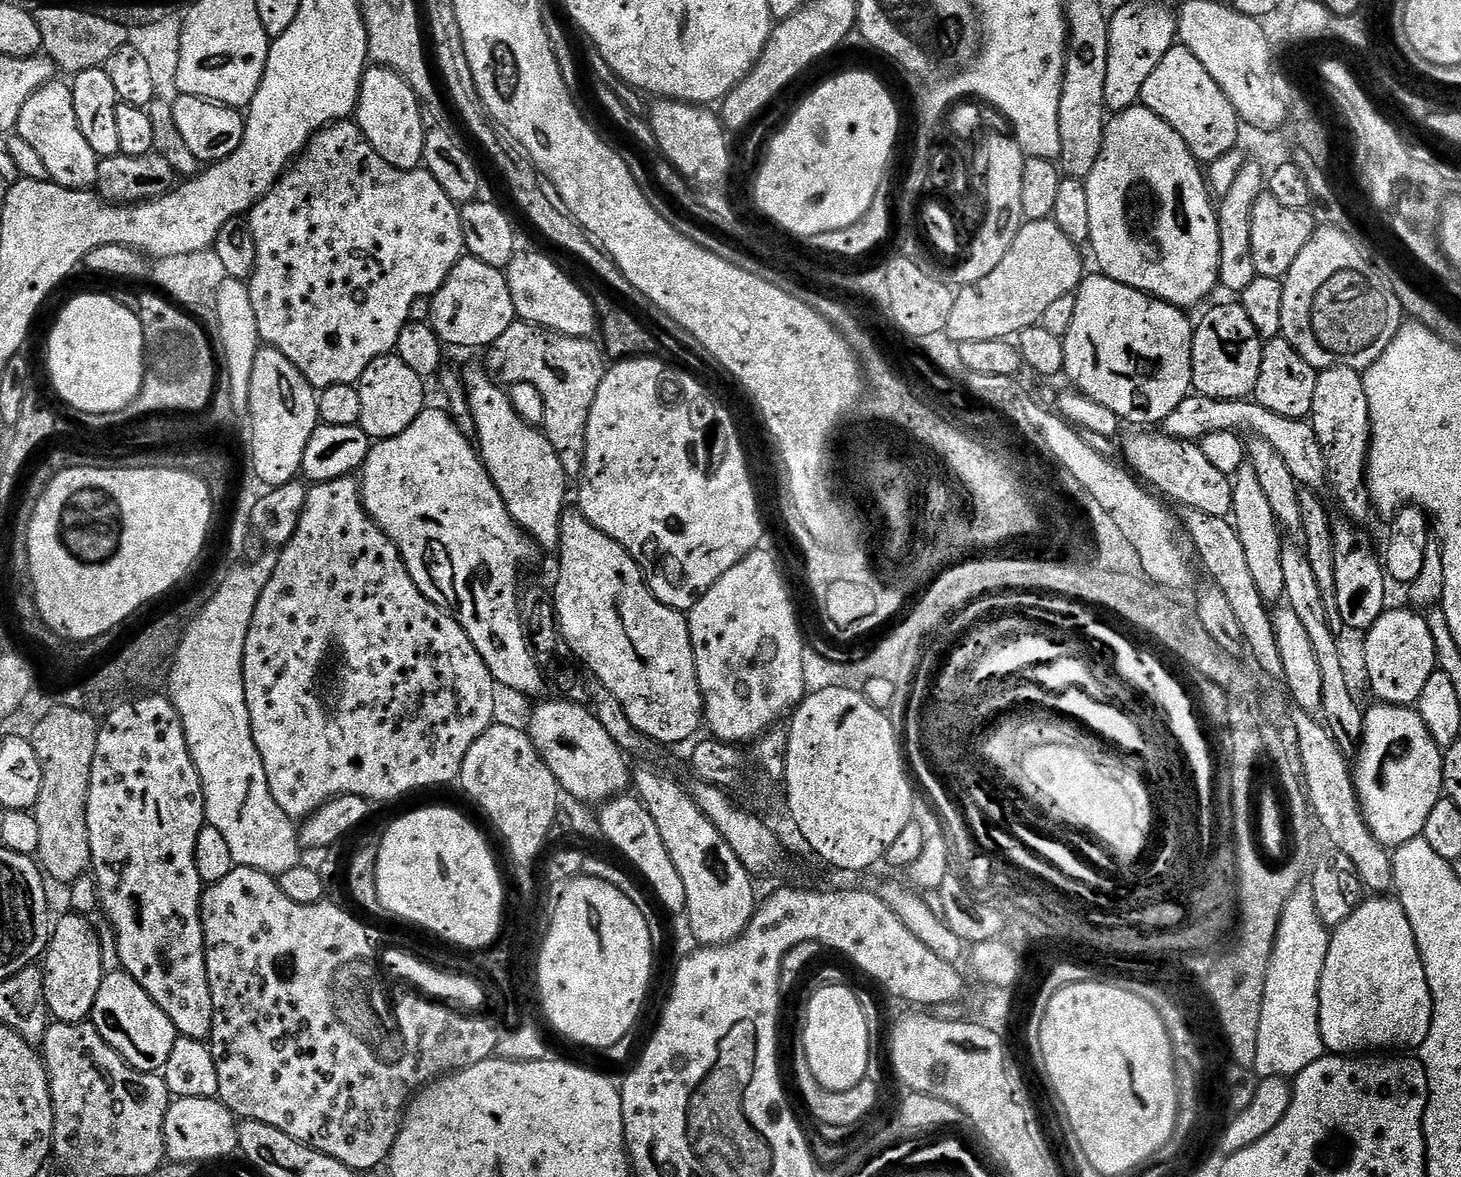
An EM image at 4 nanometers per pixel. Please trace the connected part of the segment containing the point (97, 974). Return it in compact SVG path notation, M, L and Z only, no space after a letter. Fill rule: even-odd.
M73 912L53 925L42 967L46 982L49 1015L63 1024L78 1024L91 1017L94 1000L106 975L101 960L101 944L91 921Z

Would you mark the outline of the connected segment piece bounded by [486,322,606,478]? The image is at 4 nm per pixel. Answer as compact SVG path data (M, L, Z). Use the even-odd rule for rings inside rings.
M517 322L486 350L486 372L497 385L533 384L538 394L542 394L542 402L546 402L542 431L560 455L564 471L572 478L579 477L584 468L586 422L606 371L601 349L592 343L588 338L560 336L535 324Z

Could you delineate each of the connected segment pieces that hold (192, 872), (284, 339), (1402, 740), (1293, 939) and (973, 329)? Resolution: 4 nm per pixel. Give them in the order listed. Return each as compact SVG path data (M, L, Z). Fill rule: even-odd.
M140 694L135 698L125 699L116 705L107 716L103 717L102 723L98 728L98 746L94 746L94 766L90 774L90 786L88 787L88 797L86 798L86 826L90 834L90 854L92 855L91 875L95 877L96 889L99 892L99 907L102 909L103 915L109 924L112 925L114 934L116 935L116 945L118 946L118 954L120 955L120 967L125 972L137 980L142 986L142 990L146 990L146 994L150 994L150 998L154 998L154 1002L159 1008L167 1014L170 1022L174 1022L177 1033L181 1036L189 1036L195 1040L207 1041L212 1035L212 1023L214 1022L214 998L210 994L210 982L206 974L206 954L204 953L204 931L202 930L202 918L200 917L200 897L202 895L202 881L198 874L198 866L194 862L194 846L198 846L198 834L206 827L204 819L204 791L202 790L202 782L198 778L198 770L194 766L194 762L190 758L190 750L186 746L186 734L182 730L182 720L178 718L178 710L173 706L172 701L164 694Z
M337 122L312 135L292 167L253 206L252 211L247 213L246 227L254 240L256 265L246 283L250 294L250 306L254 306L254 318L258 318L258 334L267 347L278 350L283 356L290 358L292 365L304 375L306 382L310 382L313 388L319 390L339 384L359 385L366 366L370 366L370 362L374 362L379 356L389 355L395 349L402 326L409 323L413 315L411 312L416 299L419 296L431 298L440 289L452 267L465 255L457 201L448 197L448 189L441 181L439 184L430 173L424 171L423 167L412 168L407 172L390 166L378 155L374 146L370 146L370 142L355 122Z
M1373 703L1372 709L1363 713L1364 732L1358 743L1358 751L1354 758L1354 779L1360 809L1378 843L1388 850L1395 850L1400 845L1423 837L1426 818L1430 818L1430 810L1438 806L1444 790L1444 754L1440 745L1434 742L1430 730L1426 730L1426 722L1422 722L1419 711L1415 707L1402 705Z
M1301 882L1283 908L1270 966L1267 967L1257 1053L1252 1069L1259 1079L1295 1078L1306 1066L1326 1054L1320 1028L1320 982L1330 940L1330 930L1318 918L1311 883Z
M1051 218L1047 220L1030 220L1024 222L1014 238L1010 250L1006 251L1006 258L1002 259L986 278L973 284L963 285L956 292L954 307L950 309L950 318L946 334L955 344L962 342L990 342L991 340L1008 340L1015 337L1022 330L1039 324L1042 314L1047 307L1057 298L1071 296L1080 287L1080 281L1086 275L1084 260L1080 257L1081 249L1058 226Z

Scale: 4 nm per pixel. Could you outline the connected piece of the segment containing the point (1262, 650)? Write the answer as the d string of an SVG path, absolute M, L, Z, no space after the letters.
M1181 505L1176 513L1185 533L1187 536L1189 534L1203 566L1211 575L1209 576L1211 581L1216 583L1229 599L1230 606L1233 607L1234 614L1237 615L1238 624L1242 627L1245 645L1250 648L1254 656L1253 663L1264 676L1266 674L1277 682L1283 681L1285 670L1281 654L1278 652L1276 631L1273 630L1271 613L1261 598L1256 584L1254 584L1244 547L1242 547L1242 542L1240 542L1233 523L1227 517L1206 514L1205 511L1194 510L1193 507L1184 505Z

